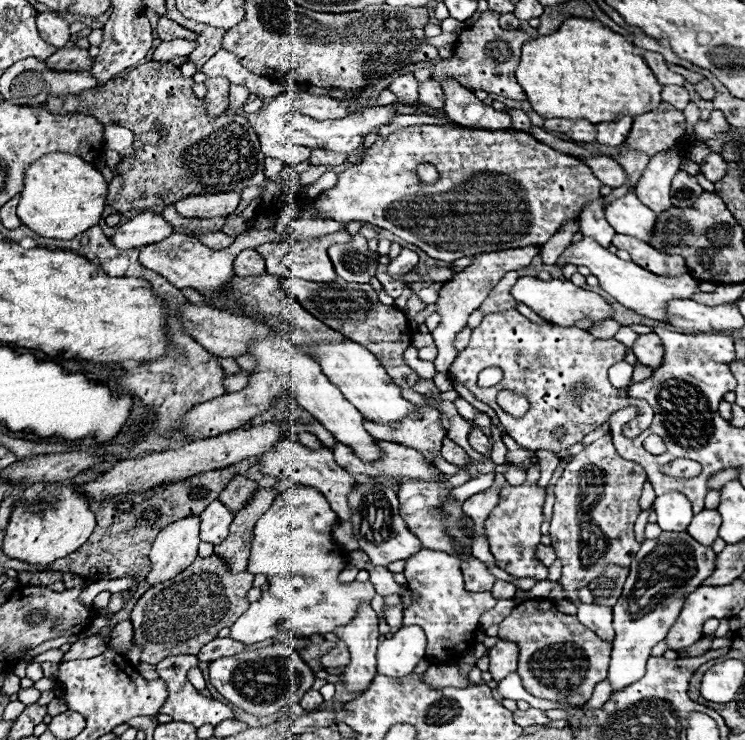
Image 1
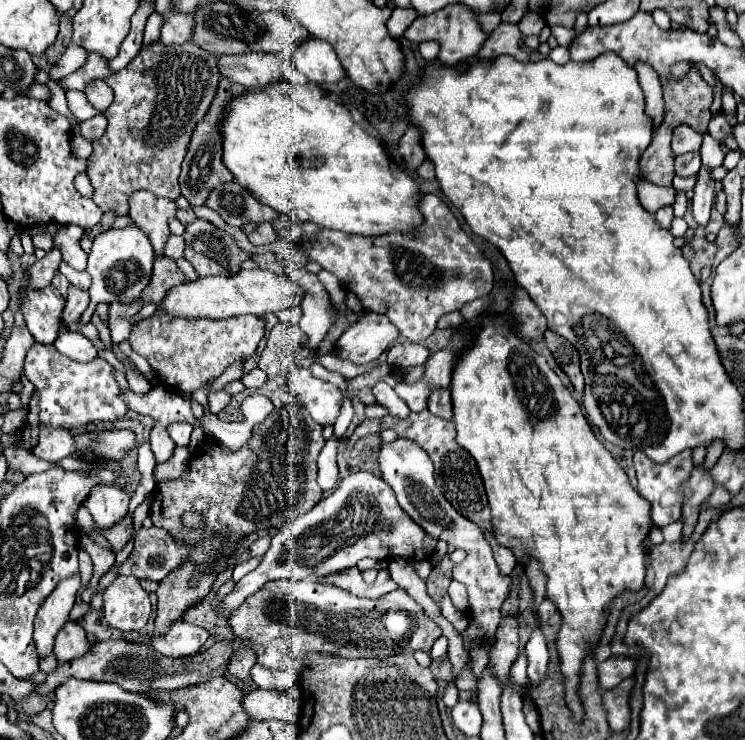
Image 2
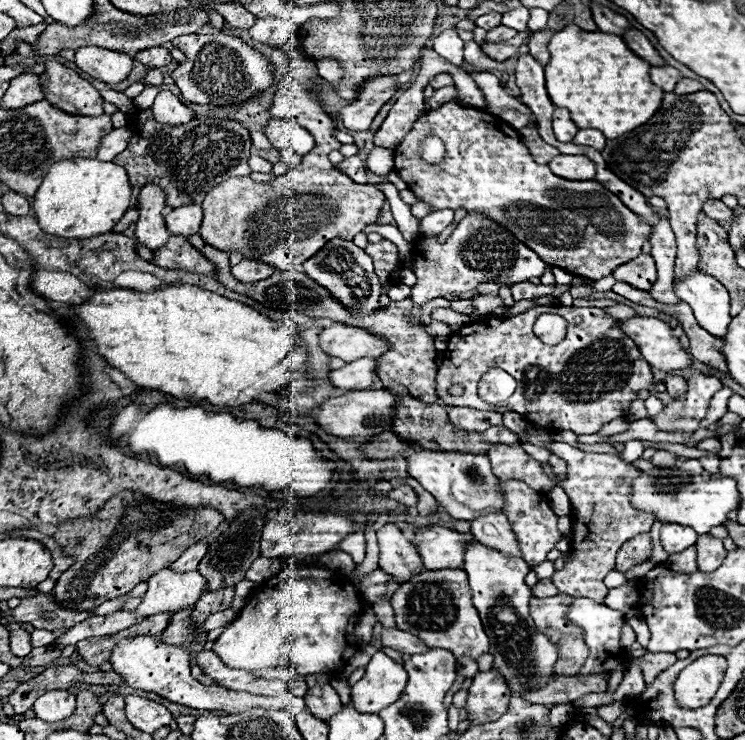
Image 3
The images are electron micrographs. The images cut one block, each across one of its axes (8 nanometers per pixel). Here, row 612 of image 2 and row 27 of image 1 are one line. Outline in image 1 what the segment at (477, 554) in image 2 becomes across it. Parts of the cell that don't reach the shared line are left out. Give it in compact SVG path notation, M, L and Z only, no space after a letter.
M492 10L482 12L480 20L462 30L456 46L454 46L454 54L448 60L440 60L438 64L434 64L432 70L432 80L444 82L446 78L454 78L456 82L460 82L464 88L470 90L484 90L490 94L500 94L504 98L512 98L512 100L524 100L524 92L520 88L520 84L514 78L516 66L520 64L520 56L522 56L522 46L526 42L532 42L534 36L522 30L502 30L498 26L498 14Z

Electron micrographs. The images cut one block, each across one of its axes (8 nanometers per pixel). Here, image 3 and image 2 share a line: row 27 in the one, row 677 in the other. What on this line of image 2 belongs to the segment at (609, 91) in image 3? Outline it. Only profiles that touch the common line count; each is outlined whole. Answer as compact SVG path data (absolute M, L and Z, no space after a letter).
M488 314L484 316L484 320L480 320L480 328L476 330L476 334L470 338L470 344L468 348L464 348L464 352L460 352L454 368L452 368L452 382L450 382L450 392L452 392L452 412L454 412L454 426L456 426L456 442L466 448L472 458L476 460L478 464L478 470L482 474L482 480L484 480L484 488L486 488L486 494L488 494L488 504L490 504L490 510L492 510L492 526L494 526L494 536L496 540L510 548L520 566L526 564L526 556L534 556L540 560L542 564L542 572L548 576L548 584L546 584L546 598L550 598L556 608L560 610L562 614L562 630L558 634L558 652L560 652L560 660L562 660L562 672L566 676L566 700L570 704L570 710L574 714L574 720L580 722L582 716L584 716L584 710L582 710L582 704L578 700L578 694L576 694L576 688L578 688L578 674L580 674L580 666L582 666L582 660L590 654L592 646L598 642L600 638L600 632L606 624L606 606L608 602L624 592L624 590L640 590L644 586L644 538L648 536L648 530L652 526L650 522L650 504L648 500L644 500L632 486L630 486L630 480L626 476L626 472L620 468L620 464L614 460L614 456L604 448L604 444L596 438L596 434L592 432L588 420L584 418L582 414L582 408L580 404L574 400L574 396L570 394L570 390L562 384L562 380L554 374L552 368L548 368L548 362L544 356L536 354L528 342L524 342L516 332L512 332L504 320L504 316L500 314Z

